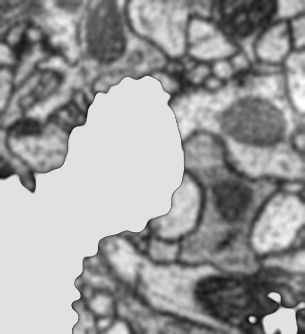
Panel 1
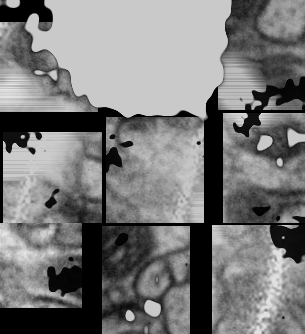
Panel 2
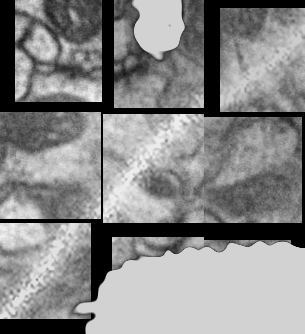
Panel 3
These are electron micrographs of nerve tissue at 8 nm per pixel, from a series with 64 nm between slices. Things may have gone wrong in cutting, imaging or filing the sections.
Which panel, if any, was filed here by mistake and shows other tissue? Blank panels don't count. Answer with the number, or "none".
none

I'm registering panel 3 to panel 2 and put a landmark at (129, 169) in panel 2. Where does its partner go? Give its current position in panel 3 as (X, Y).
(287, 172)

